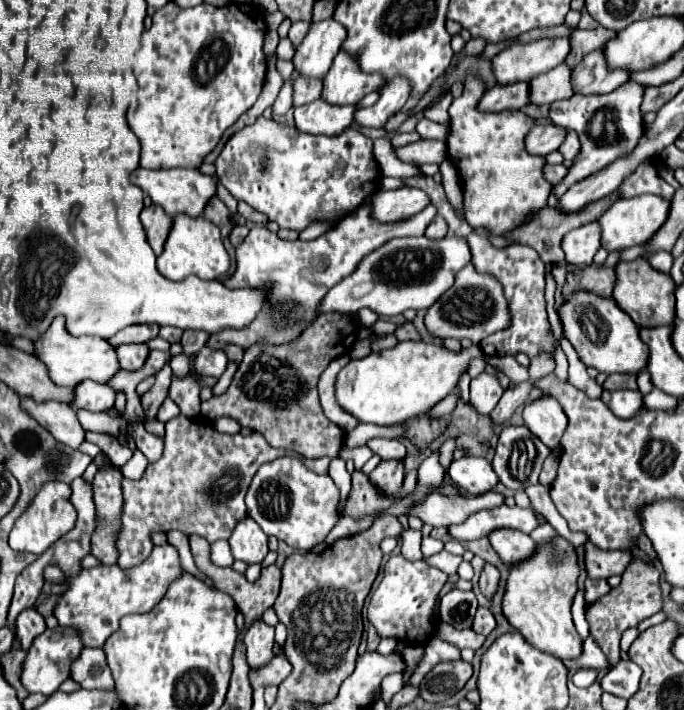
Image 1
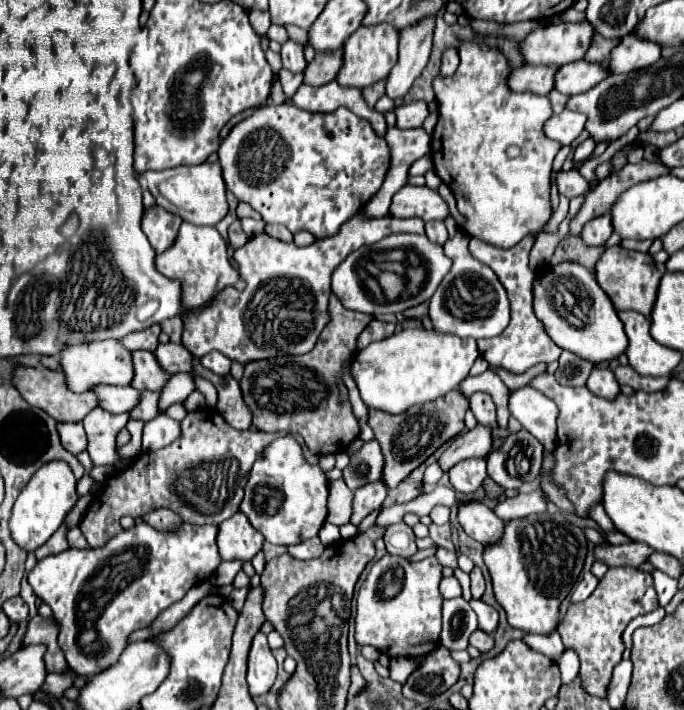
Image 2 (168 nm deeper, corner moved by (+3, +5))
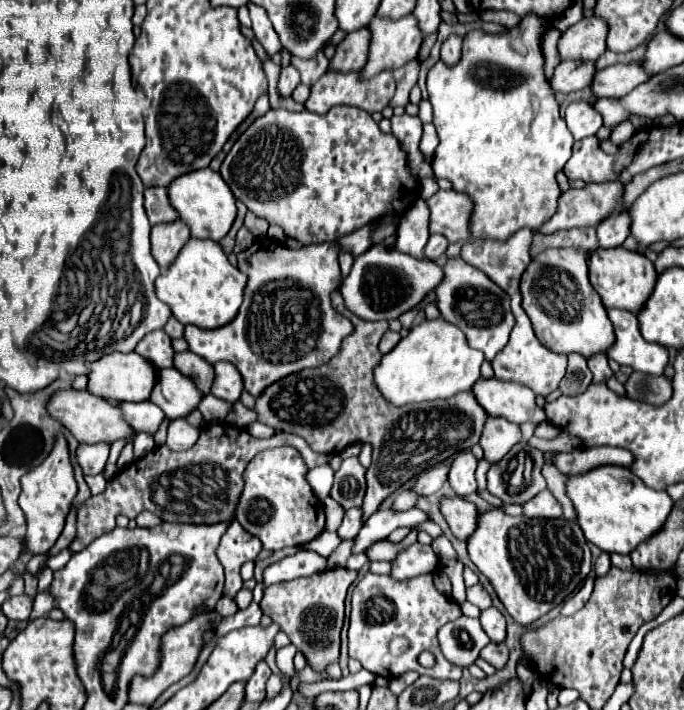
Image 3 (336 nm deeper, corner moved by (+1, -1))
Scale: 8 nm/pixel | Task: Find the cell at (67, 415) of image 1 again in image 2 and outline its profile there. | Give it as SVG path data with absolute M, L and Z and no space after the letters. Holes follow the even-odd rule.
M61 422L59 434L65 450L69 450L71 454L77 456L79 452L87 450L87 434L81 422Z

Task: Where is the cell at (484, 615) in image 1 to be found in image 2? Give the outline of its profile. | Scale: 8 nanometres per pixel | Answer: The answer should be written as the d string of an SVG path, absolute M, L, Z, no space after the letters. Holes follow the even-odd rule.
M471 600L471 608L473 608L473 612L475 612L477 618L479 618L479 628L481 628L483 632L487 632L487 634L495 632L497 622L499 622L497 610L495 610L493 606L485 604L483 600Z

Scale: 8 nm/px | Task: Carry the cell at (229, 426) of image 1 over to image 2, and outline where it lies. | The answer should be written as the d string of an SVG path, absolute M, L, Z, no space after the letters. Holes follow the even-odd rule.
M193 358L193 368L195 368L195 374L197 376L203 376L203 378L209 378L209 382L213 382L219 390L219 402L217 402L217 410L221 412L221 416L237 430L249 430L251 424L253 424L253 416L249 412L249 408L245 406L243 402L243 396L241 396L241 388L239 388L239 382L227 374L225 378L217 378L217 374L209 374L201 364L199 364L199 358Z

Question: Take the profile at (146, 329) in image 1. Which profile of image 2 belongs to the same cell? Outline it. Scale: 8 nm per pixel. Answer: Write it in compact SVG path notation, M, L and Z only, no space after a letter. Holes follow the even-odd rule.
M151 326L149 330L141 330L137 334L129 334L121 340L121 344L125 348L129 348L131 352L133 350L149 350L149 352L155 352L157 346L159 346L159 332L161 332L161 326Z

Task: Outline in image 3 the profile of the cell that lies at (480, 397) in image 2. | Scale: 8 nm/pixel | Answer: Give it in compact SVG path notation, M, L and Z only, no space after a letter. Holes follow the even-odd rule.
M487 416L487 424L483 426L483 436L481 436L479 444L481 444L487 460L491 464L495 464L519 440L521 440L521 430L517 424L511 424L505 418Z

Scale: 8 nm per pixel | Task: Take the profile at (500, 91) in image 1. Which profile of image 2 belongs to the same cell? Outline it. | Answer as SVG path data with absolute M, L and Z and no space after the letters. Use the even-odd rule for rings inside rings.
M523 66L513 70L509 78L509 88L515 92L535 92L535 94L549 94L555 86L555 74L559 66Z

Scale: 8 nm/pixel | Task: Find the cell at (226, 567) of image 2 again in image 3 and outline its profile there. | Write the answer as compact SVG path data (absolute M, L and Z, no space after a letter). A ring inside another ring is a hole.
M299 550L297 554L285 556L279 562L273 562L263 570L263 582L265 586L283 582L283 580L295 580L303 576L311 576L315 572L321 572L327 568L327 558L313 550Z

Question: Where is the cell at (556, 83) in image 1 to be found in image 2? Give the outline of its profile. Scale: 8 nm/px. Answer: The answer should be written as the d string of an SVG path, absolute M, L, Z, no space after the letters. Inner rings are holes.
M577 60L577 62L561 66L561 70L557 72L555 90L567 96L583 94L591 90L593 86L597 86L601 80L605 80L609 74L611 72L605 64L599 64L599 62L591 64L585 60Z

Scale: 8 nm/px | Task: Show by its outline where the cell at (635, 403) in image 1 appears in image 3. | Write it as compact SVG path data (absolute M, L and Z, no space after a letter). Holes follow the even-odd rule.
M593 356L587 362L589 362L589 370L593 372L593 382L595 384L597 382L607 382L613 376L613 372L607 364L607 356Z

